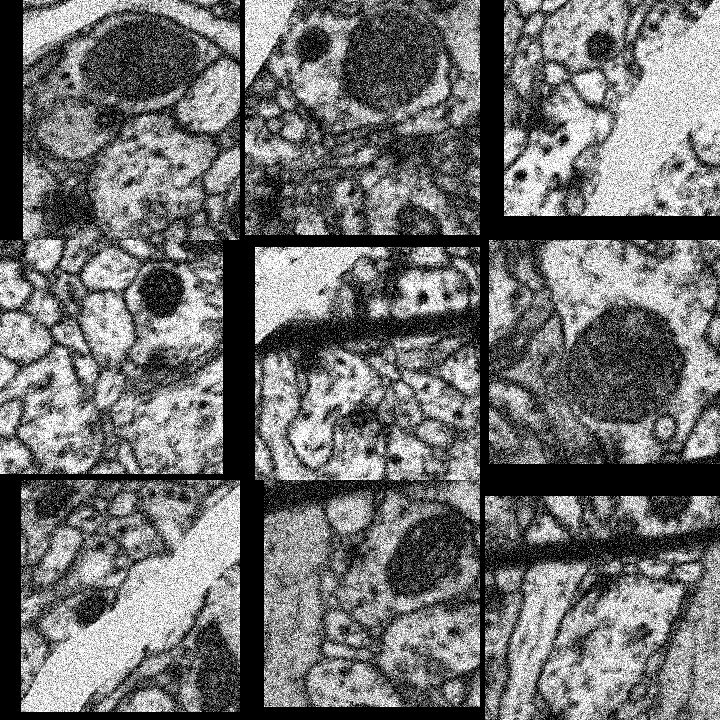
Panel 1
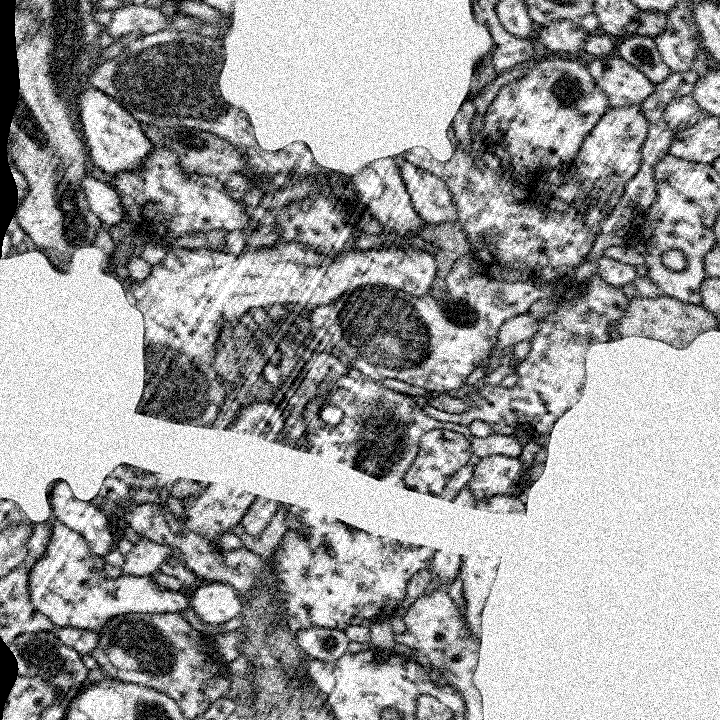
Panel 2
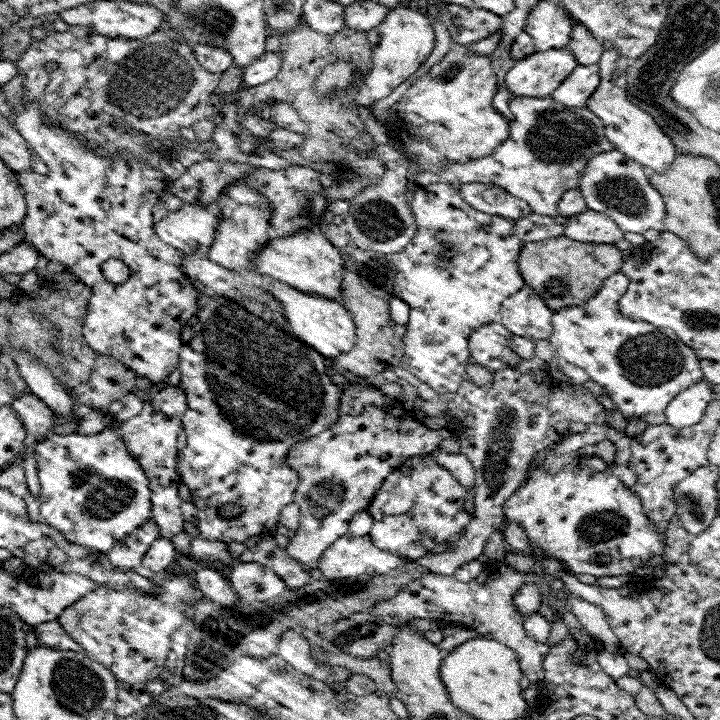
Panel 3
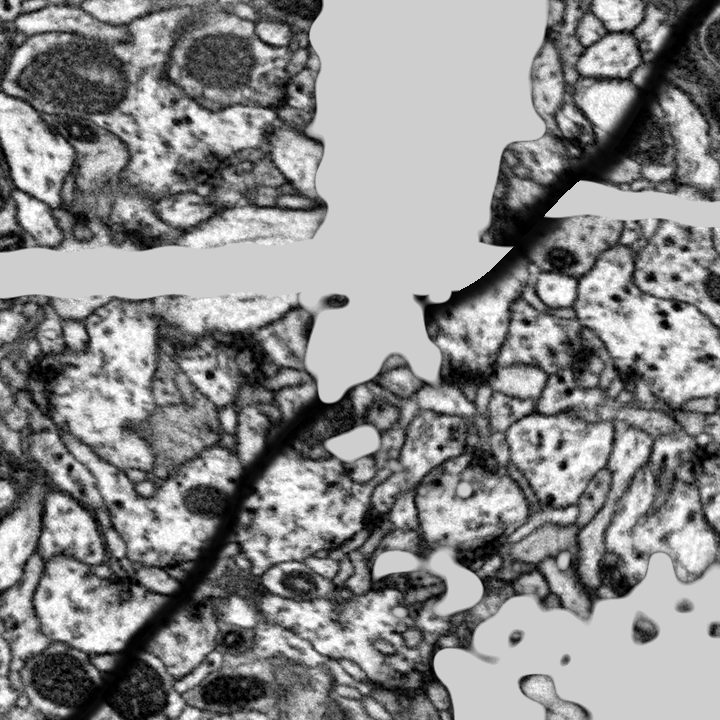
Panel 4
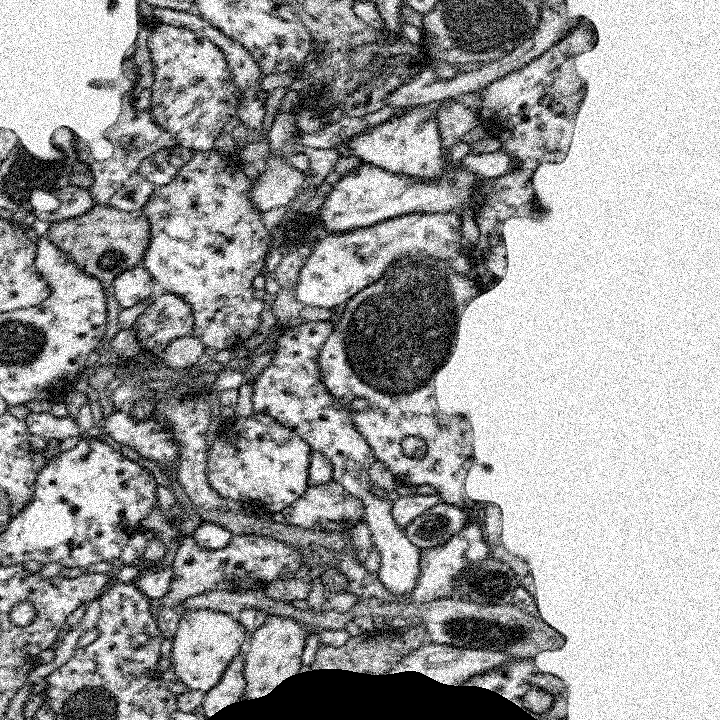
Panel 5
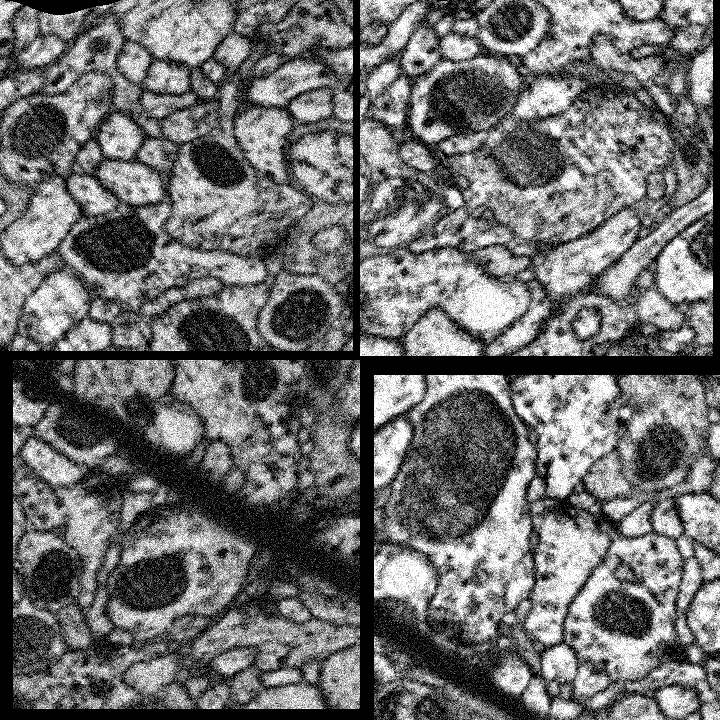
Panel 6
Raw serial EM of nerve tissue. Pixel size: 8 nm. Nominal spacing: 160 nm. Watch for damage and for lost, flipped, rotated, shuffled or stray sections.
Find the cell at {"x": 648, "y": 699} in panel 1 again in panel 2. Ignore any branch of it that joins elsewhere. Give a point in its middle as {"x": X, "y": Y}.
{"x": 357, "y": 686}

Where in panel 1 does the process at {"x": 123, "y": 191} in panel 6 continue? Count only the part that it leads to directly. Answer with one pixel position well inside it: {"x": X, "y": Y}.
{"x": 19, "y": 337}

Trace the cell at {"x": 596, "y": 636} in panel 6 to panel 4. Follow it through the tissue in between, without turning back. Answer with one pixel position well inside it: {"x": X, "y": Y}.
{"x": 189, "y": 520}

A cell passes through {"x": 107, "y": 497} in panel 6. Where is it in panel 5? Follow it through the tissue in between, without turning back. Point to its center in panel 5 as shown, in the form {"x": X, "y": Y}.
{"x": 0, "y": 447}

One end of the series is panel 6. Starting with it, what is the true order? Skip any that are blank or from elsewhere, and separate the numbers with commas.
6, 3, 5, 4, 2, 1

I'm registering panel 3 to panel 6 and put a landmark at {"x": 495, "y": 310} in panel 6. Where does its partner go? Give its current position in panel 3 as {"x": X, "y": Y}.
{"x": 186, "y": 230}

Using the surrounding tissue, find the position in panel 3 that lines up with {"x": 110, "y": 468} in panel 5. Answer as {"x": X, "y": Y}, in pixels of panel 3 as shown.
{"x": 574, "y": 492}

